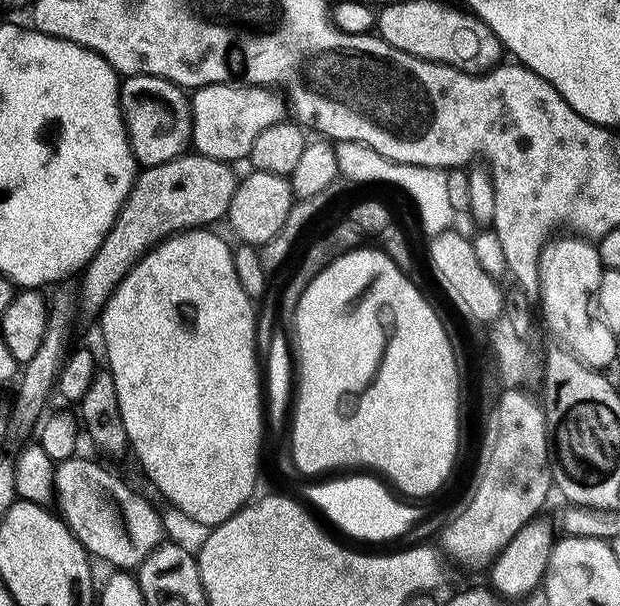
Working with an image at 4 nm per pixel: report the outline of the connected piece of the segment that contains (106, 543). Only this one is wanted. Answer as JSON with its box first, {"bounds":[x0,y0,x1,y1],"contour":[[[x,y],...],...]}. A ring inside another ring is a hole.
{"bounds":[54,455,164,570],"contour":[[[75,455],[61,460],[54,471],[55,502],[70,531],[87,554],[119,570],[135,570],[163,542],[164,527],[155,509],[124,480],[100,464]]]}

